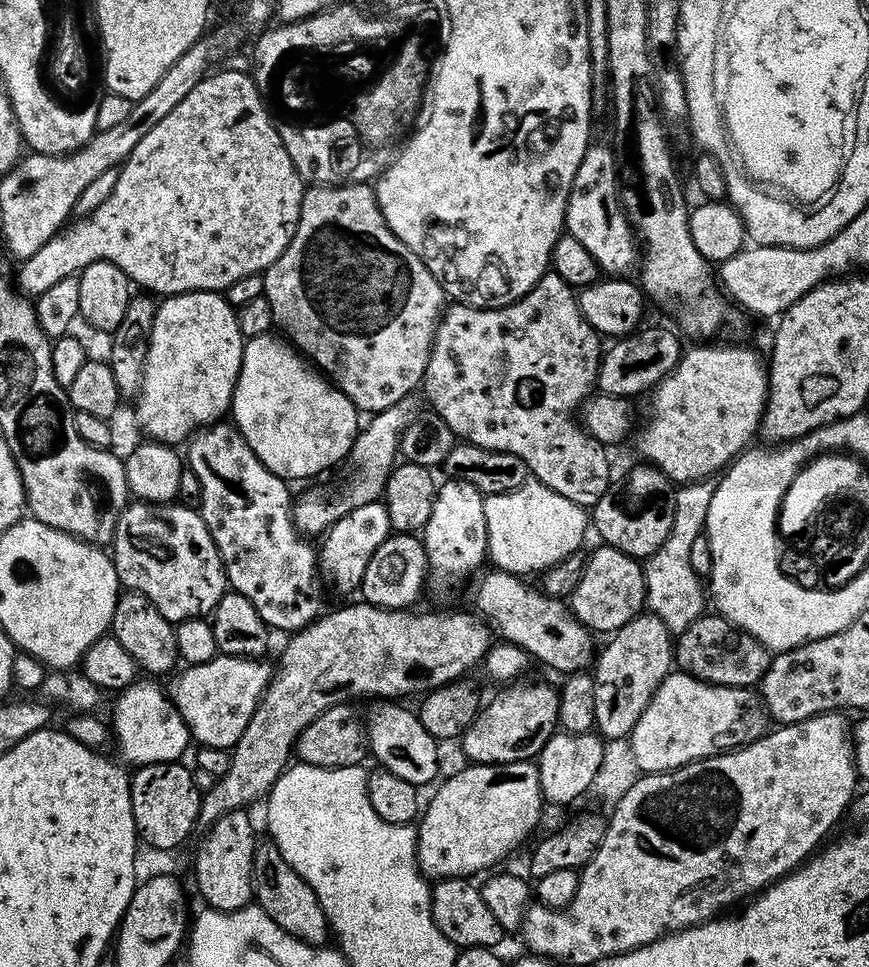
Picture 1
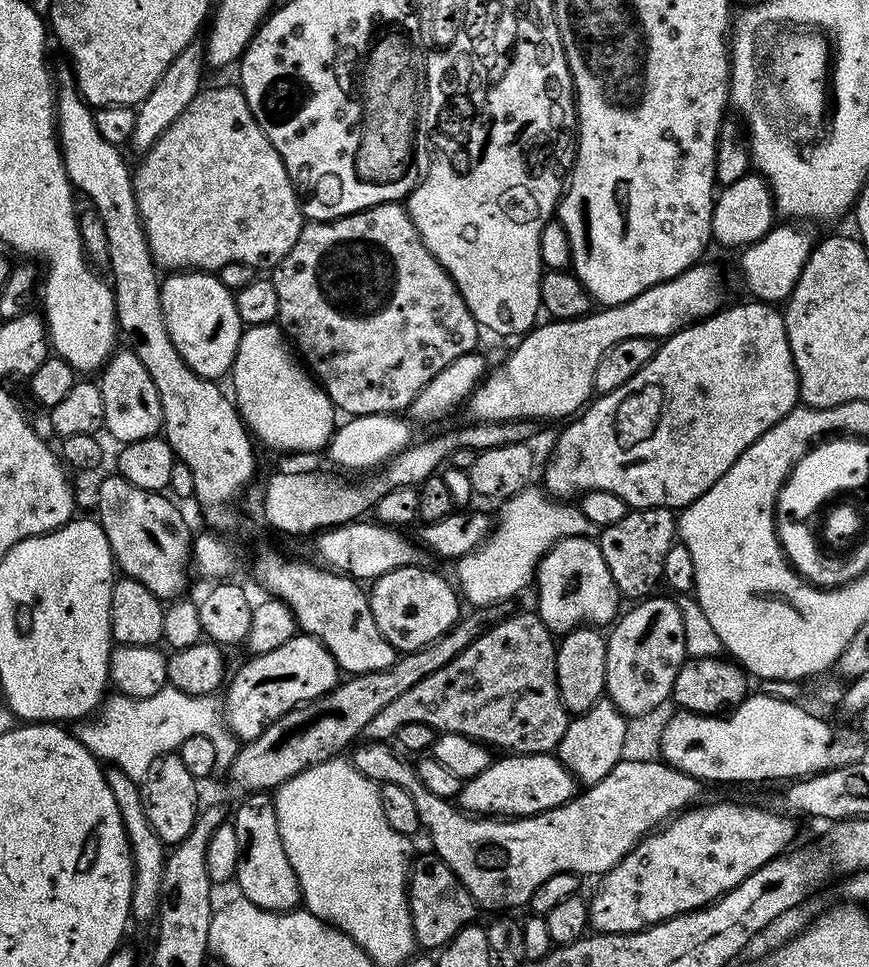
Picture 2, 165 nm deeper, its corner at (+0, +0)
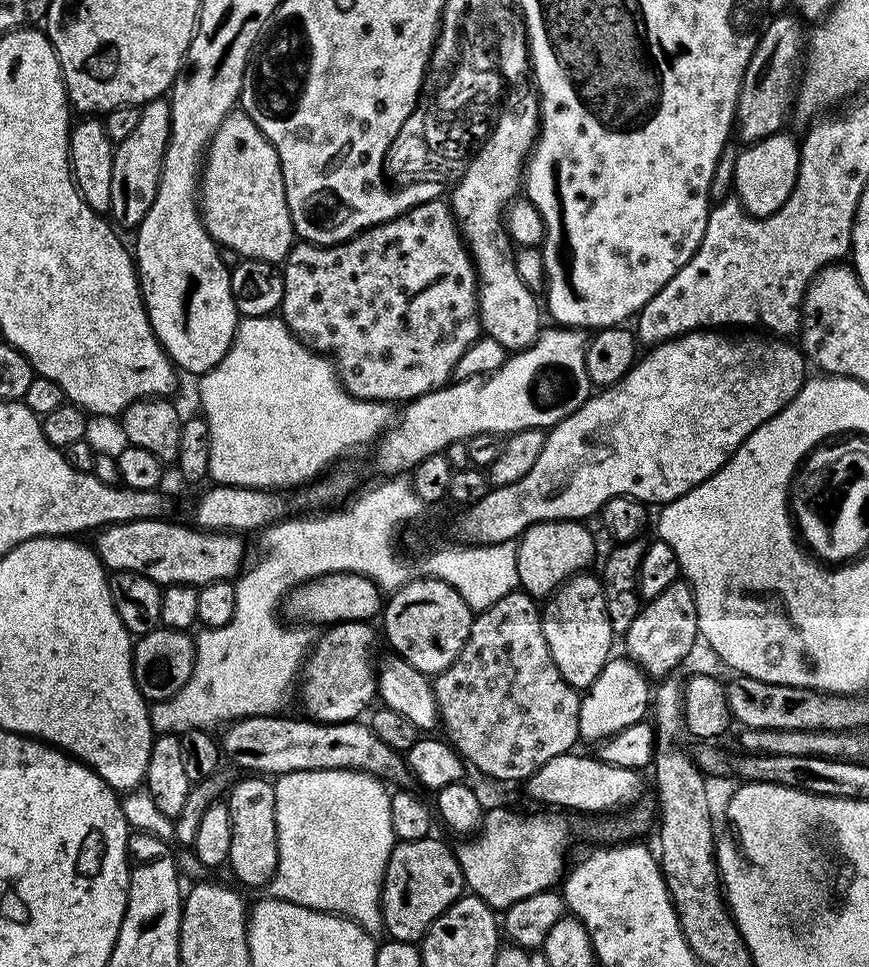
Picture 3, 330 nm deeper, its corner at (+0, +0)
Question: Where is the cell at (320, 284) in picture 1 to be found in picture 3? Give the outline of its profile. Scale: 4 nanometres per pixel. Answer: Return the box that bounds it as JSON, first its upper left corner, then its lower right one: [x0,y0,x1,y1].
[278,199,482,402]

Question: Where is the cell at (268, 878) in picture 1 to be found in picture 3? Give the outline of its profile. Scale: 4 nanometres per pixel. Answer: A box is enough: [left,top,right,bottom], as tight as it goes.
[226,774,278,888]

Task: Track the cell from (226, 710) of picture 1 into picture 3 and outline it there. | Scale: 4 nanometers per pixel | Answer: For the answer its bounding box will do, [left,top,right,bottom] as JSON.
[298,621,378,724]

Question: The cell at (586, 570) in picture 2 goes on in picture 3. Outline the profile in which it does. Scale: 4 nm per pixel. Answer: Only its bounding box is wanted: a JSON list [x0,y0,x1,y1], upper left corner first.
[515,520,596,598]

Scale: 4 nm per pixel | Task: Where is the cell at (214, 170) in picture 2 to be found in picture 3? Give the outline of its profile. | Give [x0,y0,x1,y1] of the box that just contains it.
[198,110,294,265]

